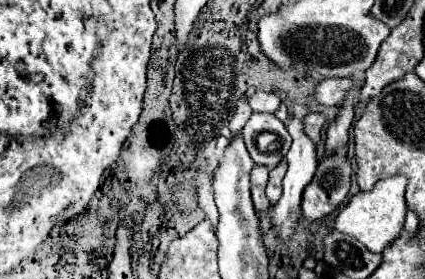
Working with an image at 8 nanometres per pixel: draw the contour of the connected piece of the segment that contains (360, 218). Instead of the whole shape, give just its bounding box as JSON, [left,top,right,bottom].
[335,176,407,254]

